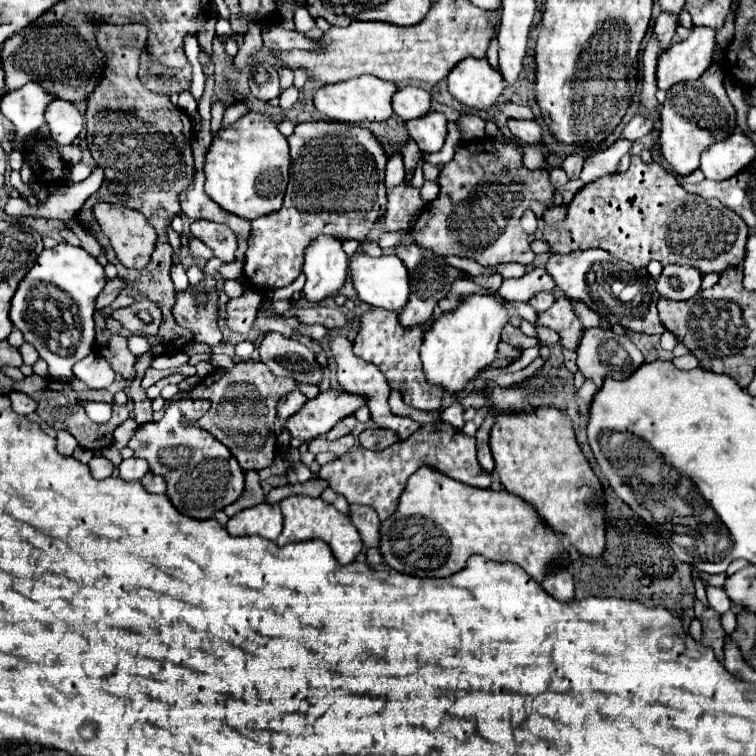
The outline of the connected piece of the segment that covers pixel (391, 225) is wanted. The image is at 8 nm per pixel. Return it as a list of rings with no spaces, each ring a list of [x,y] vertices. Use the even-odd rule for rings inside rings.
[[[405,178],[393,192],[389,192],[387,212],[383,222],[383,228],[389,232],[409,230],[415,224],[419,212],[423,210],[419,190],[413,190],[407,184],[409,184],[409,178]]]

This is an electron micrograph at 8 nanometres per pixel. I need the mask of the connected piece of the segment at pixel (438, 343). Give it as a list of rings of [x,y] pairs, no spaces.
[[[485,288],[485,294],[467,294],[457,308],[443,312],[433,320],[425,332],[421,346],[421,360],[425,376],[431,384],[443,386],[447,392],[461,392],[469,380],[473,380],[483,368],[487,368],[497,354],[501,330],[509,324],[507,304],[497,290]]]

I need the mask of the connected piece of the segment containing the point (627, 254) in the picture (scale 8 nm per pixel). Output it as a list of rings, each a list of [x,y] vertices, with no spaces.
[[[639,156],[631,158],[631,166],[627,172],[603,176],[583,186],[567,206],[565,220],[555,226],[545,226],[543,232],[543,238],[551,244],[551,252],[571,254],[575,250],[601,248],[635,268],[645,268],[649,260],[659,260],[663,266],[683,264],[699,268],[703,276],[709,272],[723,272],[731,266],[739,266],[745,258],[747,236],[747,224],[719,200],[705,200],[701,196],[685,192],[677,184],[675,176],[669,174],[661,164],[645,164]]]

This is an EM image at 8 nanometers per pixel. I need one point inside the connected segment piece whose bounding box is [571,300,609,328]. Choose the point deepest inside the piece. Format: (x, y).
(590, 318)

